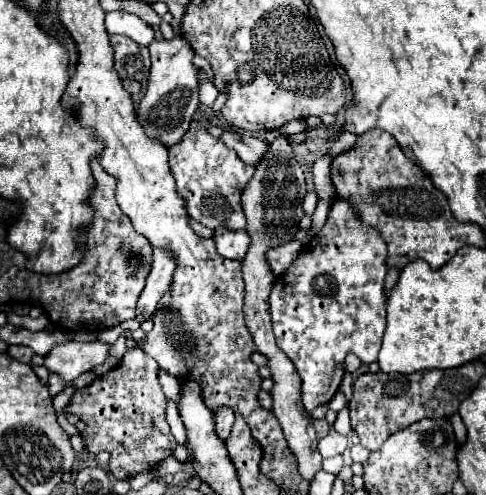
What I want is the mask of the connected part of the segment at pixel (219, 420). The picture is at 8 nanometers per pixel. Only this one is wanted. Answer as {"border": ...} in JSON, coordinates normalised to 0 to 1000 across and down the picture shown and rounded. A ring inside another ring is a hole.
{"border":[[[451,822],[438,838],[442,838],[442,867],[447,867],[447,879],[463,891],[463,883],[471,879],[471,867],[479,863],[484,834],[479,834],[475,822]]]}

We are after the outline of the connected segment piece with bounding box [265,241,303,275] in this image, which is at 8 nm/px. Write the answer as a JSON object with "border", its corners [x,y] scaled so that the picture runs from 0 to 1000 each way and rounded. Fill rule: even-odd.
{"border":[[[595,487],[595,491],[586,491],[586,495],[574,495],[574,499],[553,503],[553,507],[545,511],[545,523],[549,523],[549,531],[558,535],[562,552],[566,552],[566,556],[586,552],[586,543],[611,523],[611,511],[619,507],[619,499],[623,499],[623,495],[619,495],[615,487]]]}

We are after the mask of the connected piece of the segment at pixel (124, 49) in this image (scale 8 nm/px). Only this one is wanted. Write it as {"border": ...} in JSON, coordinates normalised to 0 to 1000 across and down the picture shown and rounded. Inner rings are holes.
{"border":[[[224,71],[237,103],[237,139],[249,160],[278,160],[290,172],[302,168],[311,121],[305,95],[286,95],[257,71]]]}

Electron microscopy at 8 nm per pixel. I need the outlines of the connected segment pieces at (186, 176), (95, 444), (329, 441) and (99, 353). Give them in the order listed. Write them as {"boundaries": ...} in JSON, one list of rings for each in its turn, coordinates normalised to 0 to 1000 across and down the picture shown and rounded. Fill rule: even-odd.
{"boundaries":[[[[409,244],[393,248],[372,293],[348,301],[348,337],[364,366],[364,390],[381,402],[381,422],[397,442],[430,463],[451,463],[455,455],[467,463],[504,459],[496,382],[516,366],[525,337],[504,333],[488,309],[455,293],[451,281],[438,281]]],[[[261,705],[241,741],[233,741],[224,754],[200,762],[187,778],[179,778],[171,786],[158,786],[158,794],[146,806],[146,822],[142,822],[146,834],[158,834],[163,846],[179,855],[175,871],[167,875],[179,911],[183,915],[204,915],[204,911],[228,915],[224,956],[237,968],[265,968],[265,964],[278,964],[282,956],[319,947],[340,923],[348,923],[356,915],[356,907],[364,899],[364,891],[352,879],[348,859],[340,851],[344,802],[340,802],[340,794],[327,778],[323,745],[327,745],[323,729],[315,729],[290,705]]],[[[681,867],[673,875],[673,883],[665,883],[656,891],[656,911],[665,923],[689,923],[689,919],[702,919],[718,899],[718,887],[710,879],[698,879],[689,867]]],[[[130,689],[105,701],[105,709],[93,717],[88,737],[121,758],[134,774],[146,774],[167,754],[187,749],[191,741],[208,737],[224,713],[228,697],[216,697],[208,689],[191,693],[158,693],[158,689]]]]}

